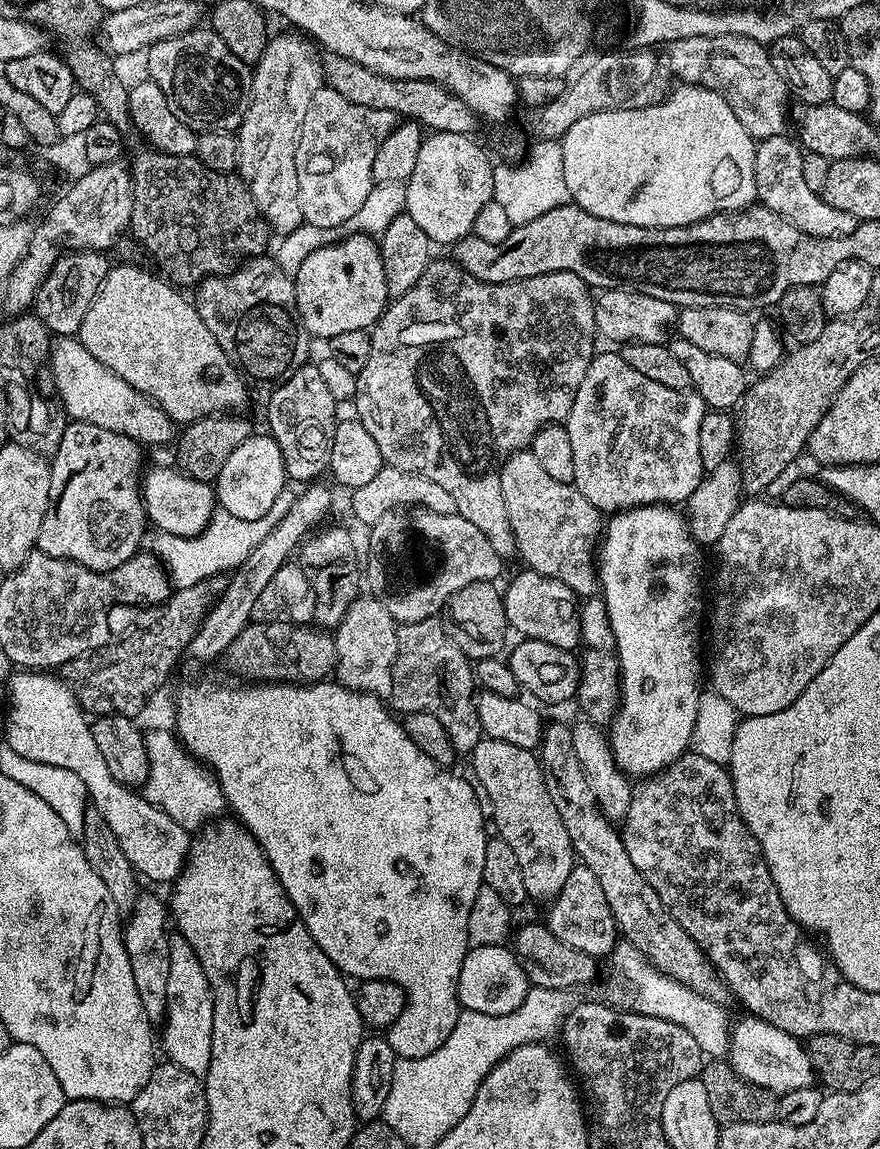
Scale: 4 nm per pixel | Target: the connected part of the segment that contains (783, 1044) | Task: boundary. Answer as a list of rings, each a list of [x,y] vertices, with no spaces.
[[[744,1014],[737,1024],[735,1021],[731,1025],[726,1060],[747,1084],[777,1094],[811,1088],[818,1080],[816,1069],[812,1067],[812,1059],[808,1057],[807,1047],[786,1030],[770,1026],[770,1022],[761,1020],[755,1014]]]

